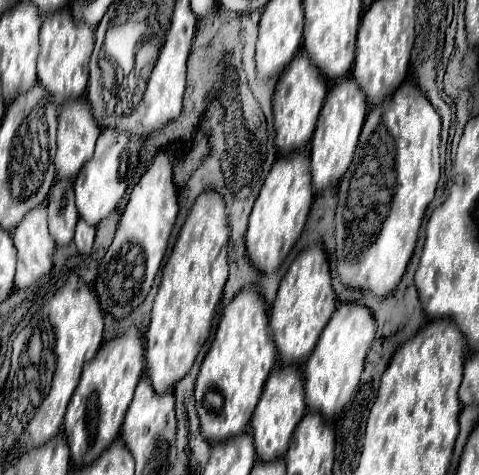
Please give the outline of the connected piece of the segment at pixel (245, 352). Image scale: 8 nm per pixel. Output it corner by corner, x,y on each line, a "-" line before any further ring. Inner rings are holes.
245,286
231,304
225,306
195,382
195,408
201,420
201,434
207,440
219,442
239,436
249,424
277,356
267,322
265,300
257,292
257,286

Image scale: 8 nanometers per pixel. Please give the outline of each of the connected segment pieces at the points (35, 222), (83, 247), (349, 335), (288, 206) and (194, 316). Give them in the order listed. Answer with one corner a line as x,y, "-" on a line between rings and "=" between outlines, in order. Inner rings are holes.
37,206
11,232
17,248
15,288
29,288
53,268
55,240
47,230
47,208
=
79,218
77,228
75,228
75,238
73,238
73,242
77,246
77,252
79,254
89,254
91,246
93,246
93,238
95,238
95,228
=
343,302
337,306
329,324
323,328
319,342
305,364
305,402
307,410
319,412
325,418
341,412
359,384
365,358
375,340
375,318
371,310
359,302
=
291,152
275,160
255,200
247,228
247,254
261,272
275,272
287,252
293,248
305,226
313,196
315,190
311,186
307,152
=
205,190
199,194
199,198
193,202
189,216
179,232
179,238
173,246
173,252
163,268
159,292
153,302
153,312
151,312
151,324
145,334
147,338
147,368
149,368
149,378
153,382
153,388
161,394
165,390
173,390
175,382
179,382
193,366
201,346
205,344
209,330
211,330
211,320
213,312
217,308
217,302
221,300
223,286
227,280
227,262
219,260
221,252
225,250
229,240
229,220
227,220
227,206
221,198
221,194
213,190

